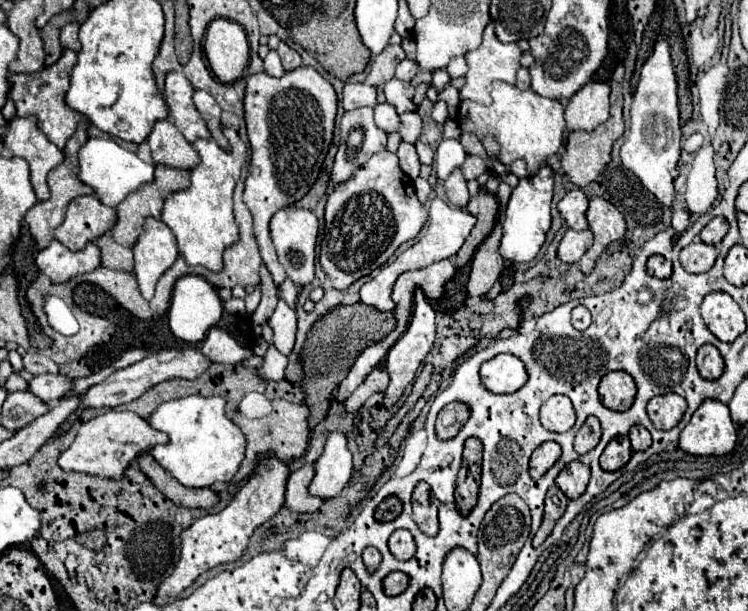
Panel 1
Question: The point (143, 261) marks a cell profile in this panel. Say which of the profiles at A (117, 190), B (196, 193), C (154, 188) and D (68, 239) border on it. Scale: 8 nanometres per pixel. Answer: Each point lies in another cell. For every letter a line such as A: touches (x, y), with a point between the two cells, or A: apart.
A: apart
B: touches (173, 235)
C: touches (142, 228)
D: apart

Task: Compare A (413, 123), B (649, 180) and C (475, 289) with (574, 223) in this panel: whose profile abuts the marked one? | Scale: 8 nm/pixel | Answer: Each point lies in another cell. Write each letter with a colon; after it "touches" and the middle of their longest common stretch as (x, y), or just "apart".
A: apart
B: apart
C: apart

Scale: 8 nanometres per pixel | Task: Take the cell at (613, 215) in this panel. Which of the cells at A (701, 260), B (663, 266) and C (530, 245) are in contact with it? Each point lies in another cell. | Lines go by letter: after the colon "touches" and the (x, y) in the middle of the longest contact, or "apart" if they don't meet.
A: apart
B: apart
C: apart

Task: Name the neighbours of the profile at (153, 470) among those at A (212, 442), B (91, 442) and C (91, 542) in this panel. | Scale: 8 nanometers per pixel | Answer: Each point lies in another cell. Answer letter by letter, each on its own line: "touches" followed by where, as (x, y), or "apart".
A: touches (175, 477)
B: touches (141, 454)
C: apart

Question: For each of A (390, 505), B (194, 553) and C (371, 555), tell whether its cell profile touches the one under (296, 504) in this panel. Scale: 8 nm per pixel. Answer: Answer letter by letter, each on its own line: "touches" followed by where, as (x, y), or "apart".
A: apart
B: touches (285, 488)
C: apart

